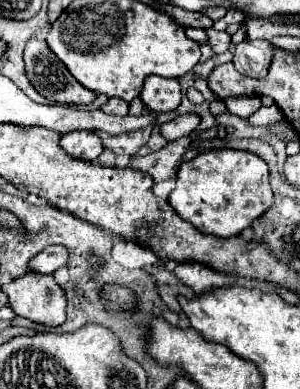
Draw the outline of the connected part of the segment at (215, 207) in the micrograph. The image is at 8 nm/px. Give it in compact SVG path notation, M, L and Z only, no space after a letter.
M212 149L190 161L184 161L176 173L176 189L168 197L170 207L188 223L192 223L200 233L216 237L232 237L242 229L252 227L268 207L272 207L274 197L268 183L266 163L250 153L236 149Z

